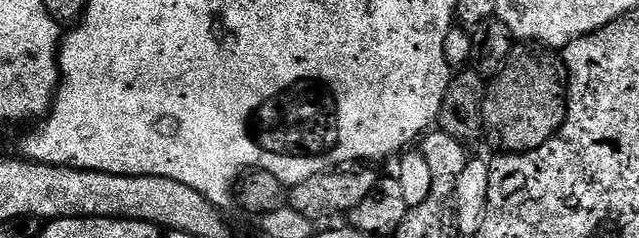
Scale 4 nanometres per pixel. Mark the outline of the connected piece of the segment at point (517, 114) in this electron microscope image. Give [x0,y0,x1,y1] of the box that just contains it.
[483,43,568,154]

